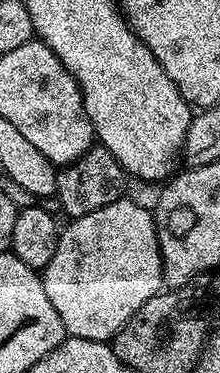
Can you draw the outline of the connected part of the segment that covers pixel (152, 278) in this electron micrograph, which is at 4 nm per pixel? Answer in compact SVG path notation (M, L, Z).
M124 197L122 199L118 199L117 201L113 201L113 205L105 205L105 209L93 209L93 213L85 213L81 217L77 217L76 219L71 219L68 222L68 227L65 226L58 232L59 240L56 243L56 249L54 250L53 257L50 258L49 263L45 265L41 270L41 278L43 280L43 284L45 285L45 294L49 297L50 303L53 305L53 309L57 309L57 317L61 317L61 325L63 326L64 332L72 339L84 339L85 341L97 341L98 343L106 343L108 341L114 340L115 334L123 328L127 322L132 319L132 317L137 313L137 309L141 309L141 305L145 305L145 301L149 301L155 295L160 294L164 290L165 280L163 278L163 262L161 261L161 249L159 248L159 242L157 241L157 229L155 228L155 216L152 214L150 210L147 211L142 207L139 203L134 203L130 197Z

